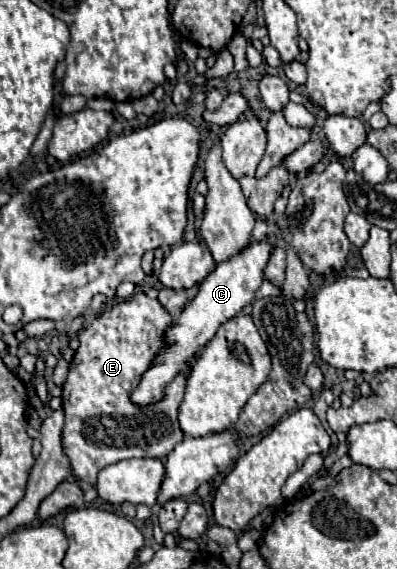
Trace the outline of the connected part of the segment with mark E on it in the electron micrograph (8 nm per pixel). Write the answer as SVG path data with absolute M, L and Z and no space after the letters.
M139 291L129 301L103 311L89 325L79 329L79 349L75 351L69 377L63 385L63 449L71 459L73 475L79 481L95 485L97 473L103 467L123 459L163 459L179 441L183 441L177 415L189 369L199 355L193 355L187 361L187 367L165 387L161 401L145 407L131 403L131 393L139 385L143 373L165 349L165 331L173 321L173 315L165 311L157 299L149 299Z

